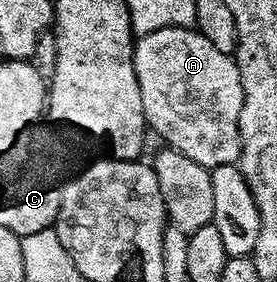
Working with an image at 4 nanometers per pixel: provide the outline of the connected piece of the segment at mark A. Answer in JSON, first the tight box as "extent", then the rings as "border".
{"extent":[132,27,244,170],"border":[[[195,27],[190,28],[163,28],[154,30],[152,34],[139,37],[132,45],[132,61],[134,62],[134,78],[138,78],[138,94],[142,94],[142,110],[144,111],[144,122],[149,129],[152,128],[164,139],[163,143],[167,147],[178,150],[186,158],[194,158],[203,168],[209,170],[222,166],[223,164],[236,164],[240,158],[240,127],[238,118],[242,114],[242,102],[244,101],[244,91],[242,90],[242,78],[236,65],[235,59],[231,55],[223,53],[217,49],[202,33]]]}

